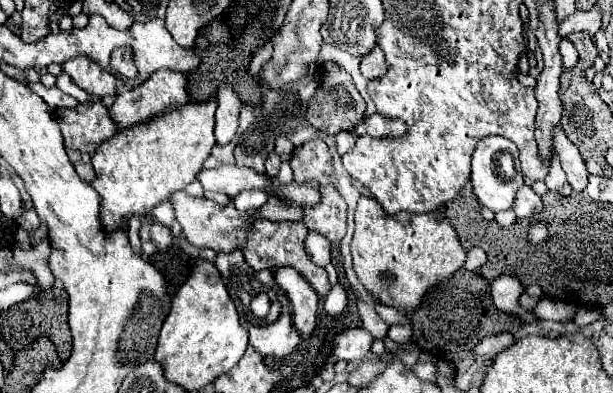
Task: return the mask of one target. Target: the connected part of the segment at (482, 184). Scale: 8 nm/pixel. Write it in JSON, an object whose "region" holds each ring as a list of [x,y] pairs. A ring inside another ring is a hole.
{"region":[[[489,135],[481,139],[471,157],[471,183],[473,183],[473,193],[477,195],[481,205],[489,207],[495,213],[511,209],[517,187],[523,185],[523,175],[519,169],[519,153],[515,143],[499,135]]]}

